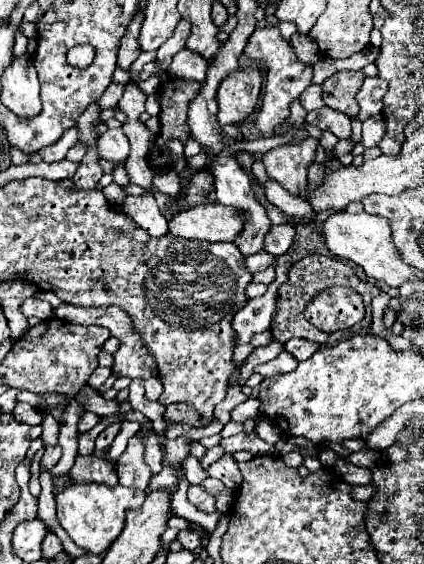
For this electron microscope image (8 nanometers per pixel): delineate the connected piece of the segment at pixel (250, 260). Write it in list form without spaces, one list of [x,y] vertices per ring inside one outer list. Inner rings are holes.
[[[264,250],[246,258],[246,268],[250,268],[250,274],[256,274],[256,272],[270,268],[270,266],[274,266],[274,258]]]

